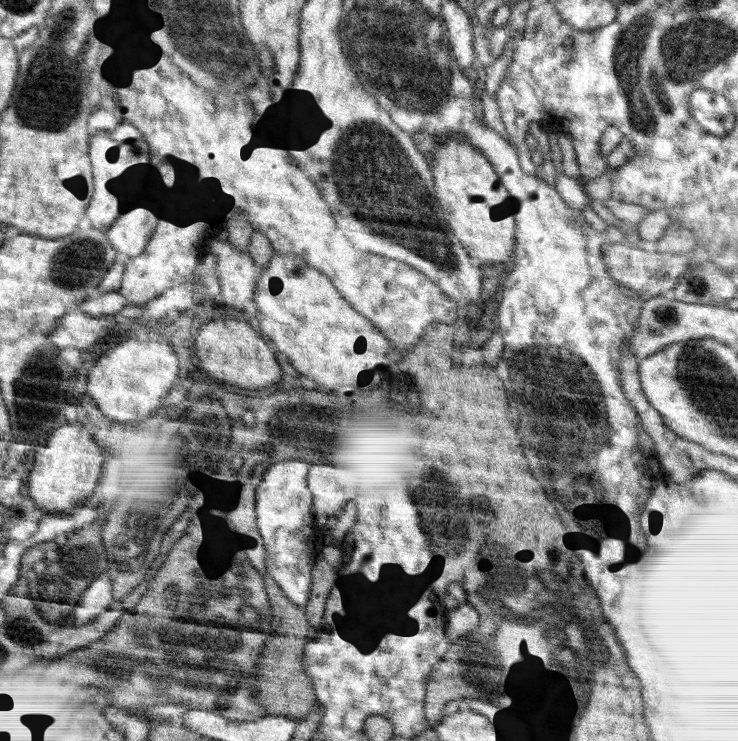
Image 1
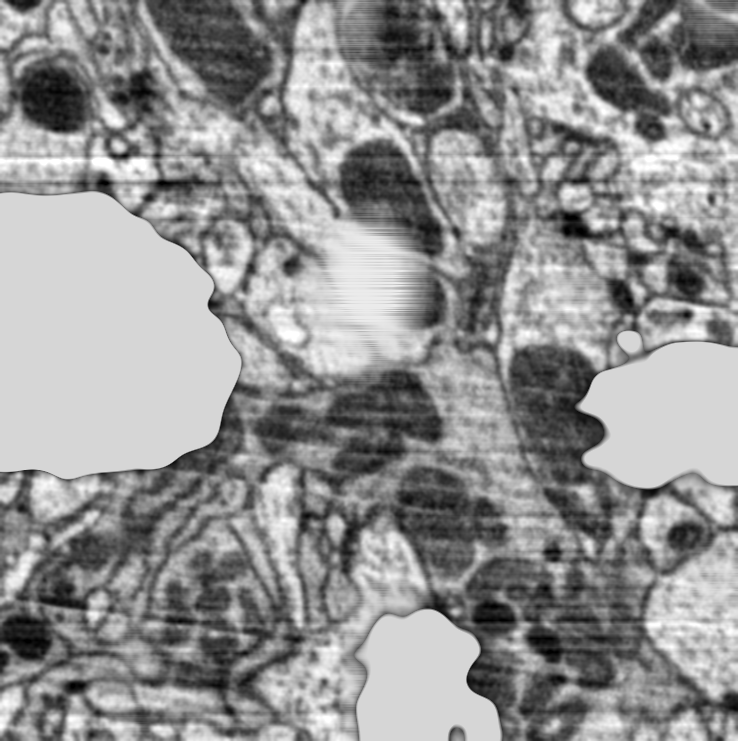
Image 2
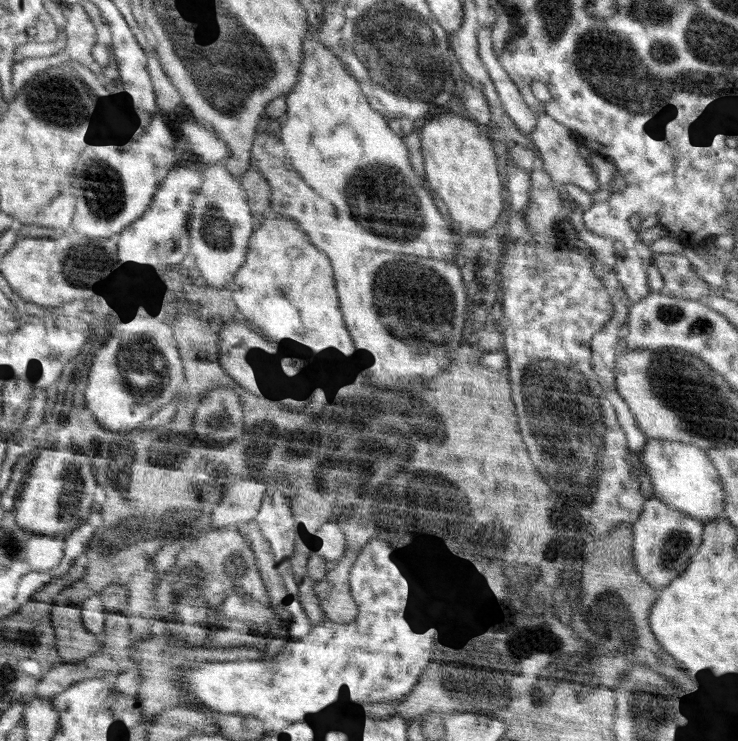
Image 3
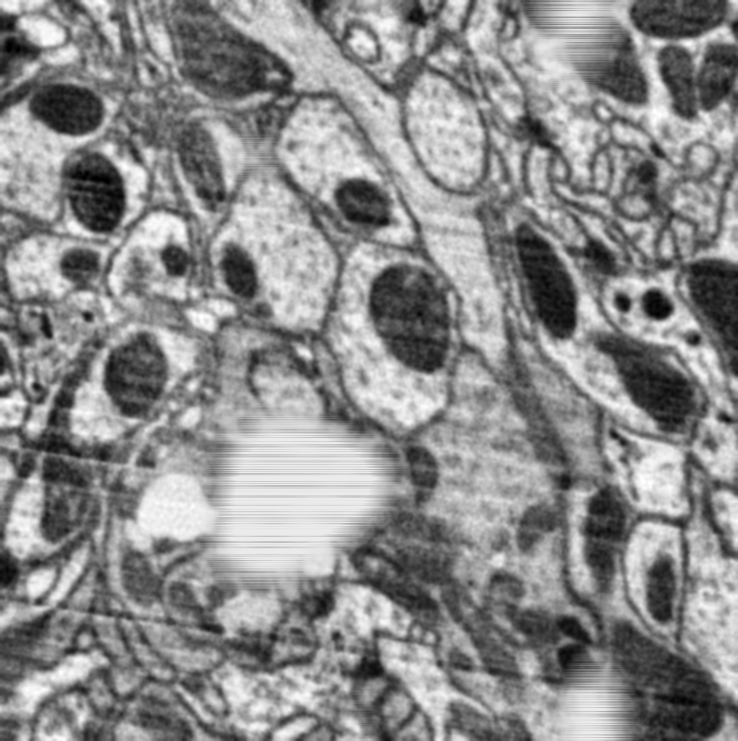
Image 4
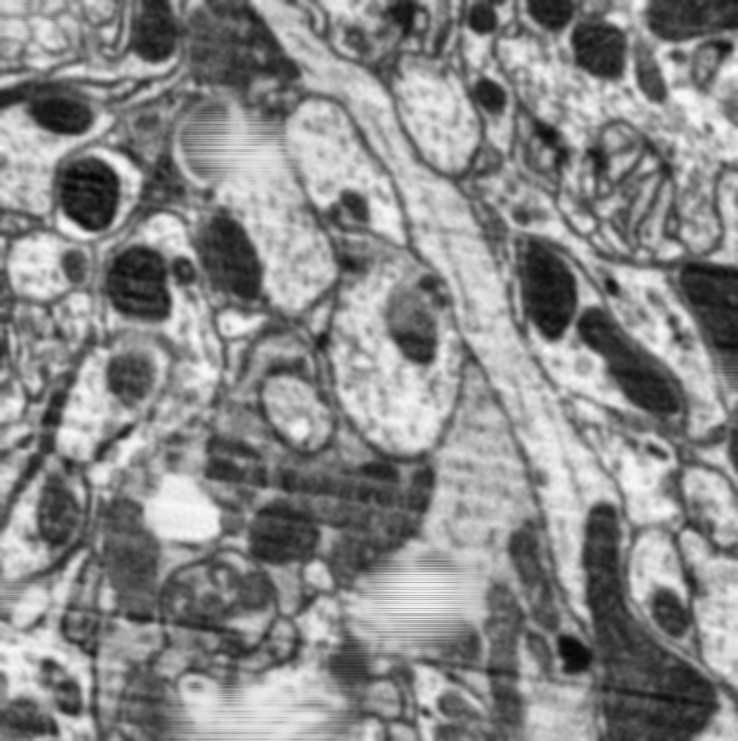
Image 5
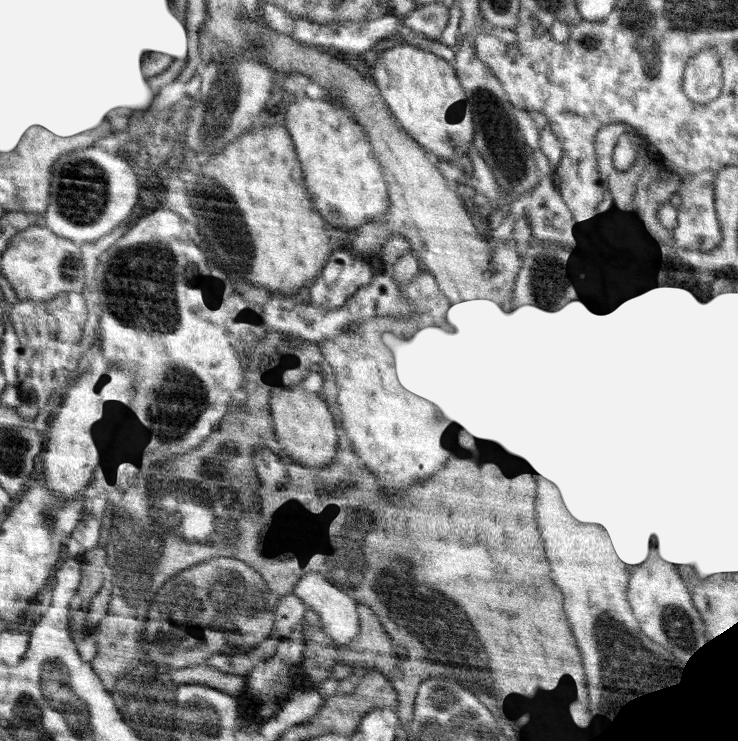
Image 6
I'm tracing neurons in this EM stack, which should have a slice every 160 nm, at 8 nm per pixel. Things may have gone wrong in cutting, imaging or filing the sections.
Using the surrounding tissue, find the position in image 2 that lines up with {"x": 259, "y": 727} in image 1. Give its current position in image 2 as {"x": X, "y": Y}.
{"x": 259, "y": 727}

